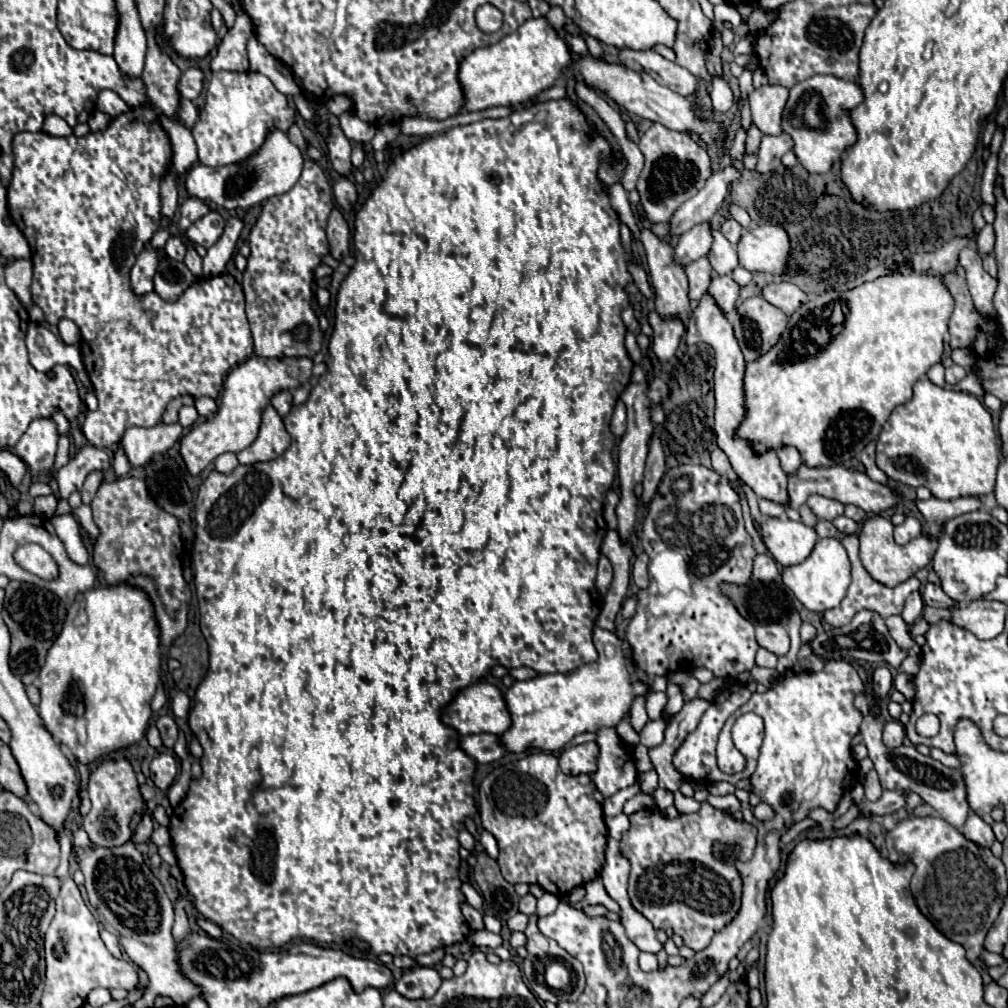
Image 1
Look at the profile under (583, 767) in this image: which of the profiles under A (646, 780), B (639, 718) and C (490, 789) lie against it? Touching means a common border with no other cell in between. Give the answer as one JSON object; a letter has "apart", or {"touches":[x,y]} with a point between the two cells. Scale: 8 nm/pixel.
{"A":"apart","B":"apart","C":{"touches":[564,773]}}

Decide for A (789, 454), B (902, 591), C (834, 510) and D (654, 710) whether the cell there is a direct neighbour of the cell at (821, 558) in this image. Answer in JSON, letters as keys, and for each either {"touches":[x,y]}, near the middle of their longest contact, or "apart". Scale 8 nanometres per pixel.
{"A":"apart","B":{"touches":[850,577]},"C":"apart","D":"apart"}

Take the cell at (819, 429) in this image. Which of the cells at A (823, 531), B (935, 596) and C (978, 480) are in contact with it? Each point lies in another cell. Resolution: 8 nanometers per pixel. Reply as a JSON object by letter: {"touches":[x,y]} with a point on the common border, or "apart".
{"A":"apart","B":"apart","C":{"touches":[897,406]}}

